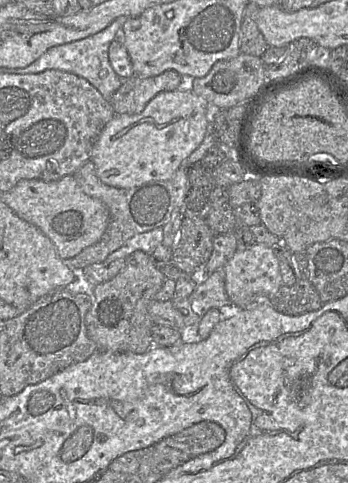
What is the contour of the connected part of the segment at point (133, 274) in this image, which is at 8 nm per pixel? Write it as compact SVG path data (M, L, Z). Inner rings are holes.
M134 251L124 259L124 268L114 278L93 286L92 304L85 316L87 334L99 351L145 353L154 346L151 336L154 323L148 307L166 277L144 251Z

